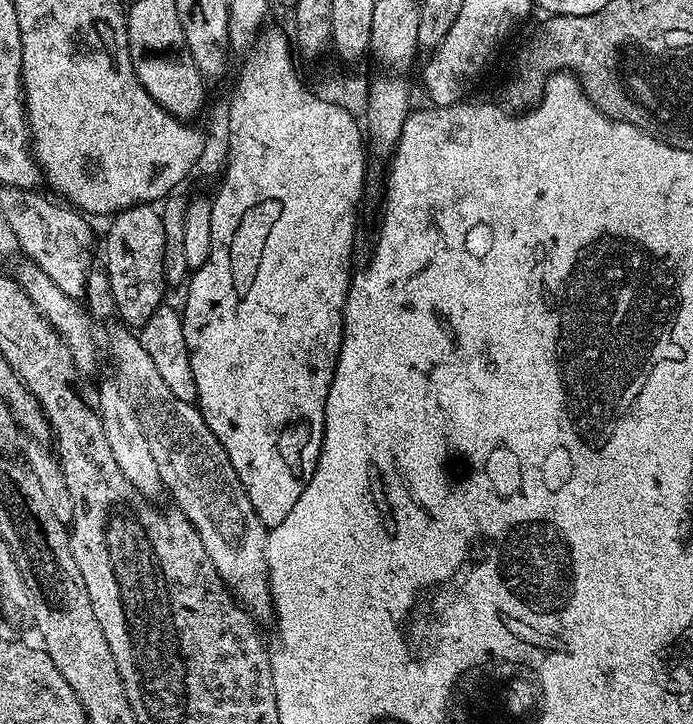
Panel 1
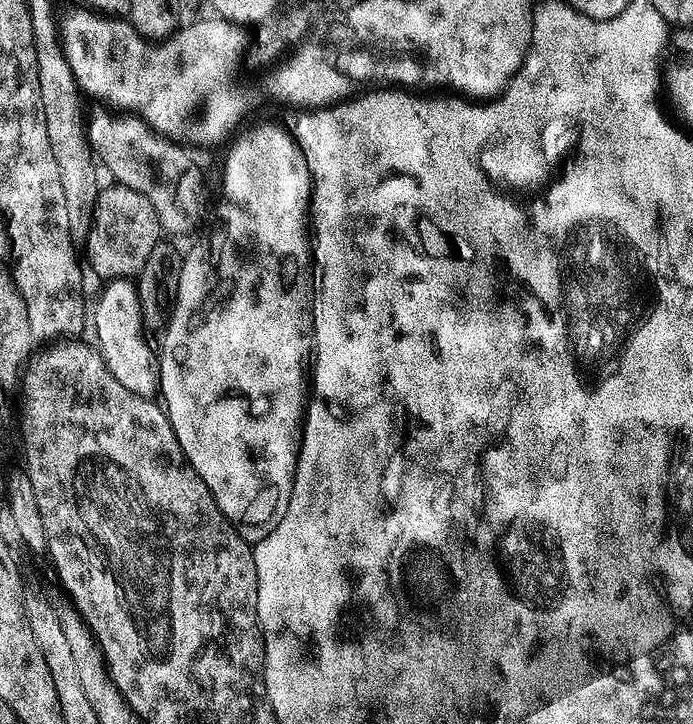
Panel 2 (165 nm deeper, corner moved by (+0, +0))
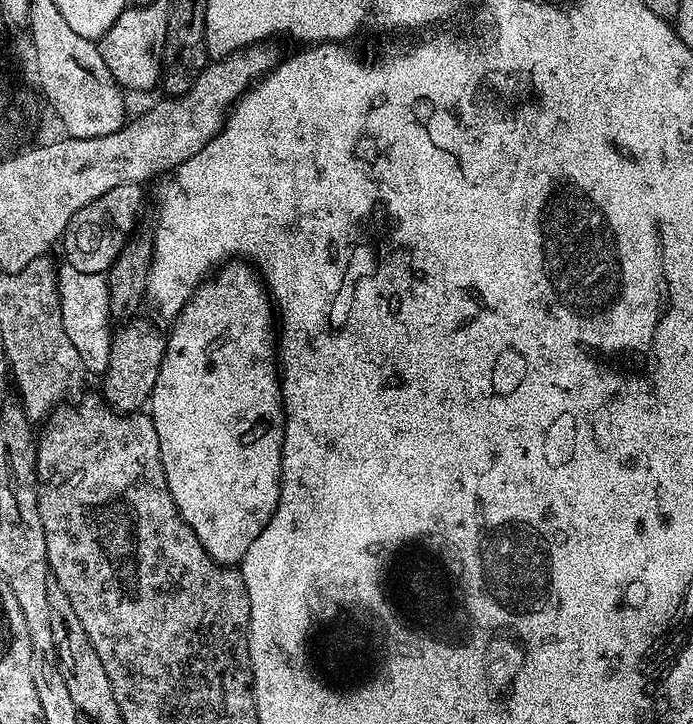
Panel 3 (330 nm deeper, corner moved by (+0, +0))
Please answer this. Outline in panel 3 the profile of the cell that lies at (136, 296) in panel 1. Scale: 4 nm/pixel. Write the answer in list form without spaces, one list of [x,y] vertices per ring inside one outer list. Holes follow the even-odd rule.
[[[124,184],[107,190],[96,200],[74,213],[62,237],[64,244],[63,259],[74,270],[82,270],[82,274],[107,273],[112,263],[123,250],[124,243],[129,239],[128,231],[136,224],[136,207],[140,204],[141,185]]]

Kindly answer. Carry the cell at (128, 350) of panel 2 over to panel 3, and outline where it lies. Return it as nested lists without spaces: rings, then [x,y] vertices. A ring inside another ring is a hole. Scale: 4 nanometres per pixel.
[[[64,262],[56,273],[56,293],[60,299],[60,317],[66,330],[66,338],[74,342],[74,350],[82,358],[85,368],[100,374],[108,368],[108,352],[112,348],[114,329],[108,325],[108,282],[101,274],[82,274]]]

